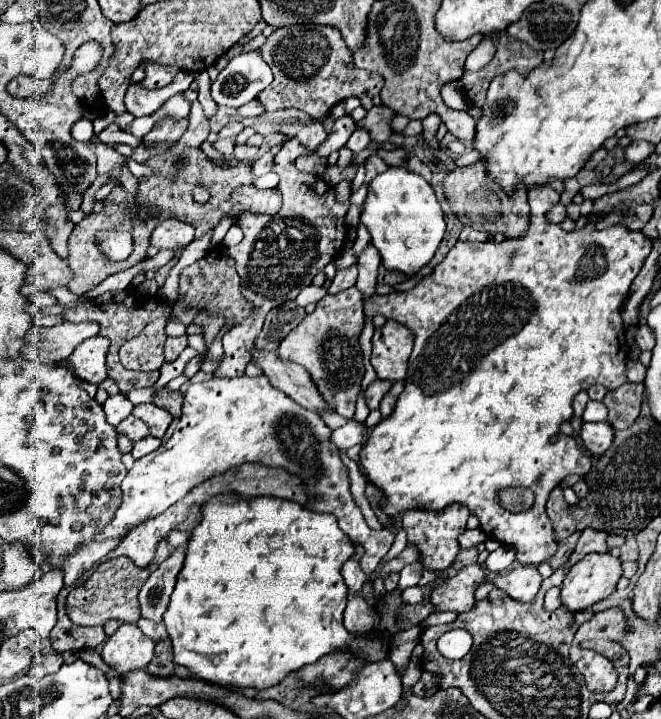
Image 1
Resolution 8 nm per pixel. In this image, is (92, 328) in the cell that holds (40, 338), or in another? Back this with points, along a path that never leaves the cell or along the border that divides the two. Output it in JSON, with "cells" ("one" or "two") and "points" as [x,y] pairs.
{"cells":"one","points":[[66,331]]}

